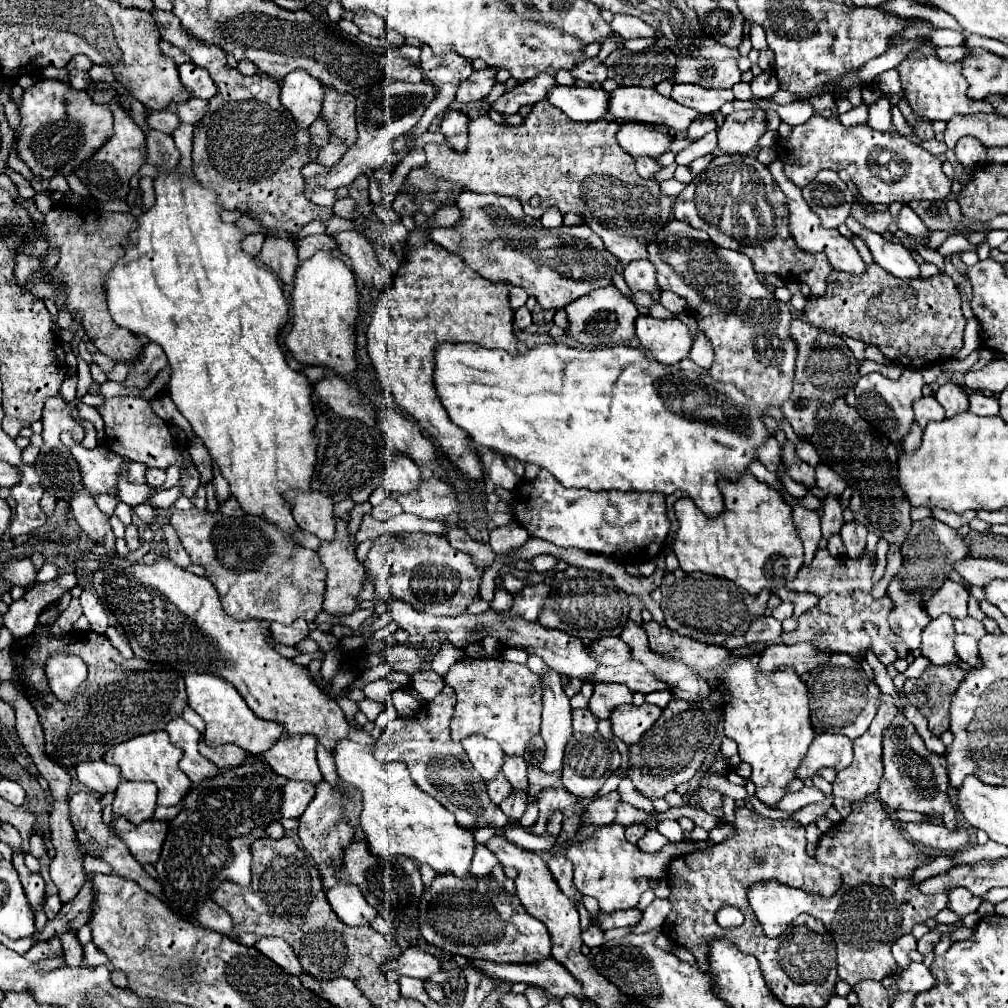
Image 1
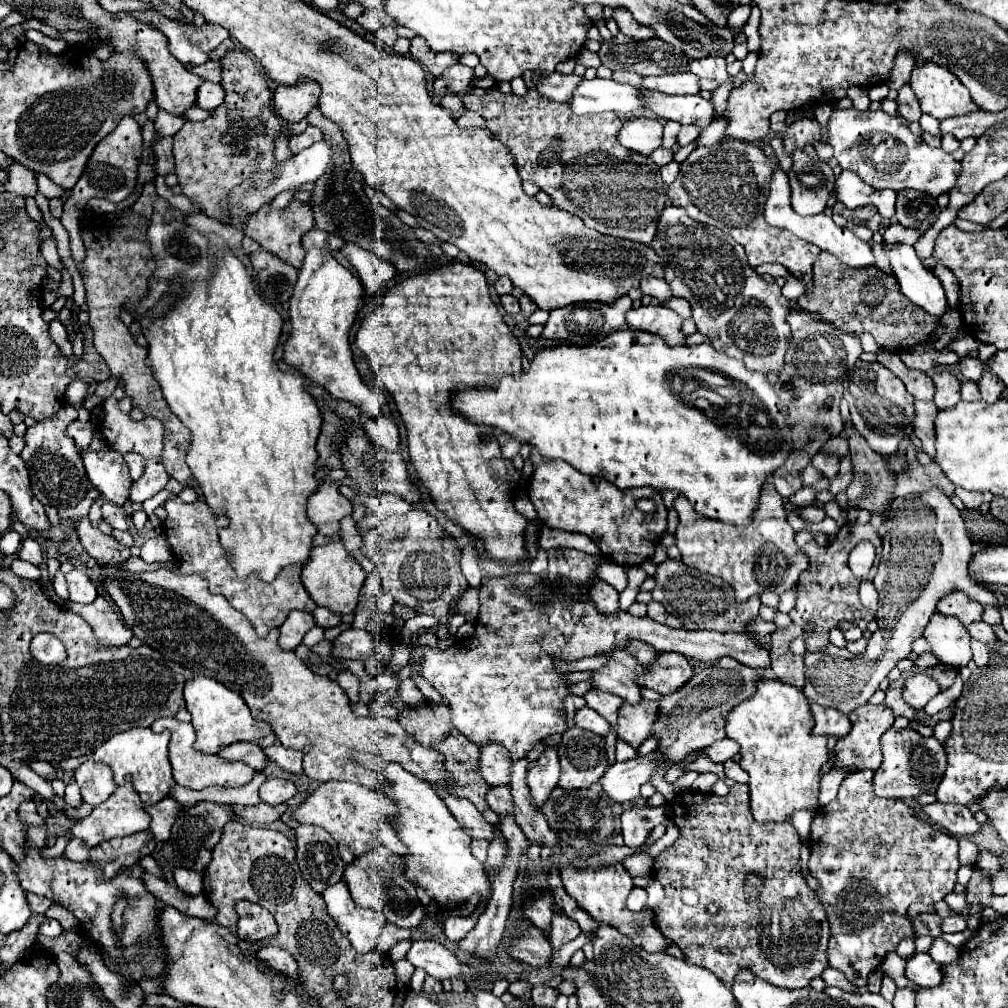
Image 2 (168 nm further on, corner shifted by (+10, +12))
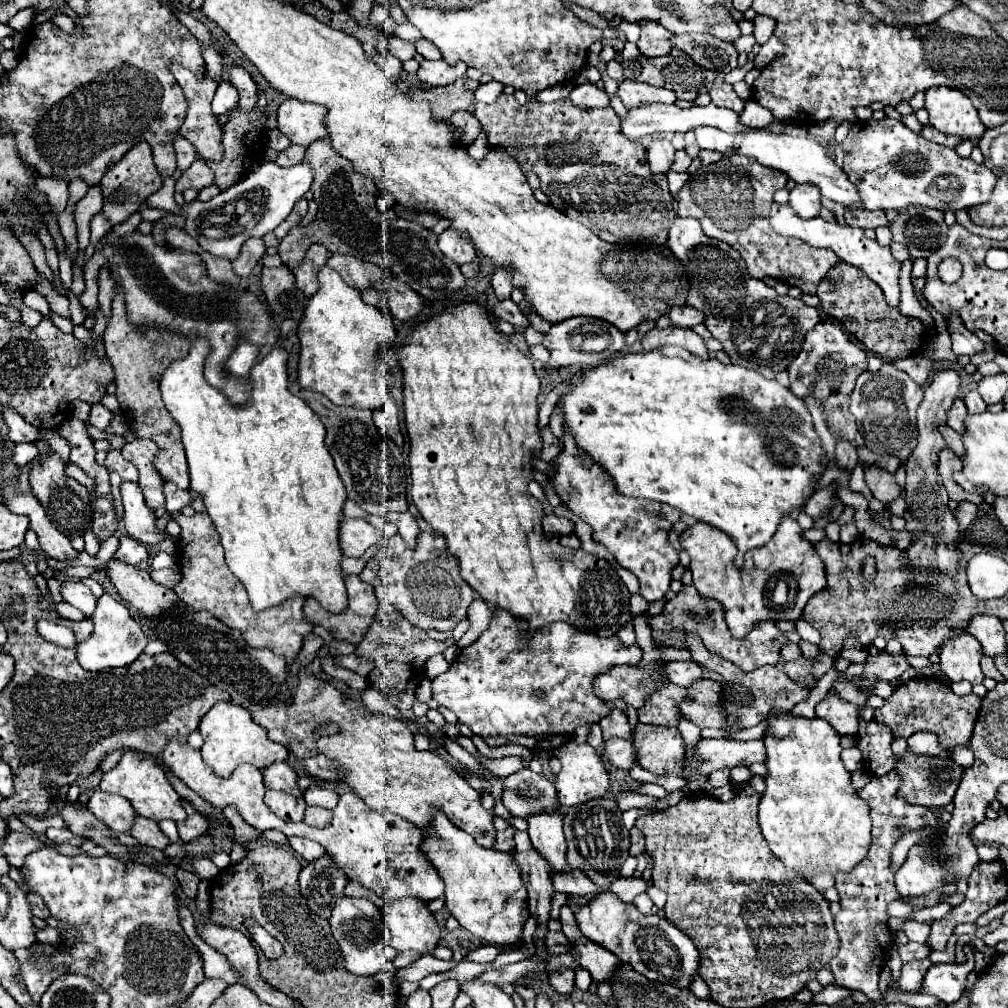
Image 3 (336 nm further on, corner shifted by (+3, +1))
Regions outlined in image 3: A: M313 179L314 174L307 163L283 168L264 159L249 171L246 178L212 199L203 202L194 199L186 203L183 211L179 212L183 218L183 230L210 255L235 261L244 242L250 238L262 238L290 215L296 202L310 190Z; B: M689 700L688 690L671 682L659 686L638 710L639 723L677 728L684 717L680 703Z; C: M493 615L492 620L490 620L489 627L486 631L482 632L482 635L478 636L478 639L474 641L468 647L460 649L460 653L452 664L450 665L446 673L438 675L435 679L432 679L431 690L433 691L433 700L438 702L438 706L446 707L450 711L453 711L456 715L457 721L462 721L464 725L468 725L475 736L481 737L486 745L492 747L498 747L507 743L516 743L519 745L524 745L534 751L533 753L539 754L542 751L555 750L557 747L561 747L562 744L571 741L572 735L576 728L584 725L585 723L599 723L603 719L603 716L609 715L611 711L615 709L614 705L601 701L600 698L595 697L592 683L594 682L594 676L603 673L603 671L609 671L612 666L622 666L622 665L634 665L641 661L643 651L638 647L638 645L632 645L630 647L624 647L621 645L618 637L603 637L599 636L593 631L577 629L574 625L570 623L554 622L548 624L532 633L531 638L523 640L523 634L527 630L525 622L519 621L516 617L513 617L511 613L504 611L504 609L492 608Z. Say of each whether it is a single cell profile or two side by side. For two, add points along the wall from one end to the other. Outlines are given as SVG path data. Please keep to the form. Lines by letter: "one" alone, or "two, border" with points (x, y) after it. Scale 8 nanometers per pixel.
A: one
B: one
C: one

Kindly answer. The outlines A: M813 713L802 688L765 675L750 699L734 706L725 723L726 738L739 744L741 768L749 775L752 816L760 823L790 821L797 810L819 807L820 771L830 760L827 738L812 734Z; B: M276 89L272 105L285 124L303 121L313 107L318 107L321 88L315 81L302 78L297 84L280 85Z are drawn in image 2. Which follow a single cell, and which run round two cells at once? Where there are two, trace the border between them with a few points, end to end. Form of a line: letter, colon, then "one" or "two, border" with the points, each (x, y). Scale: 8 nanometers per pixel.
A: one
B: one

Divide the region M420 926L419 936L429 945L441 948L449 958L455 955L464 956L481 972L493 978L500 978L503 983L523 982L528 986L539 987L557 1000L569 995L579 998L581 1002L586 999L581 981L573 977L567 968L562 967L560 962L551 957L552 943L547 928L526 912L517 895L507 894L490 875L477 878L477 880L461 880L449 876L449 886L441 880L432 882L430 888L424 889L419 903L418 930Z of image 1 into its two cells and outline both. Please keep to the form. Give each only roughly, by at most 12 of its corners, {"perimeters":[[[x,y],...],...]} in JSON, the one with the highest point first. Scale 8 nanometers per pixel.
{"perimeters":[[[490,875],[424,889],[417,928],[446,956],[531,964],[547,928]],[[552,957],[531,964],[473,960],[503,983],[586,999],[581,981]]]}

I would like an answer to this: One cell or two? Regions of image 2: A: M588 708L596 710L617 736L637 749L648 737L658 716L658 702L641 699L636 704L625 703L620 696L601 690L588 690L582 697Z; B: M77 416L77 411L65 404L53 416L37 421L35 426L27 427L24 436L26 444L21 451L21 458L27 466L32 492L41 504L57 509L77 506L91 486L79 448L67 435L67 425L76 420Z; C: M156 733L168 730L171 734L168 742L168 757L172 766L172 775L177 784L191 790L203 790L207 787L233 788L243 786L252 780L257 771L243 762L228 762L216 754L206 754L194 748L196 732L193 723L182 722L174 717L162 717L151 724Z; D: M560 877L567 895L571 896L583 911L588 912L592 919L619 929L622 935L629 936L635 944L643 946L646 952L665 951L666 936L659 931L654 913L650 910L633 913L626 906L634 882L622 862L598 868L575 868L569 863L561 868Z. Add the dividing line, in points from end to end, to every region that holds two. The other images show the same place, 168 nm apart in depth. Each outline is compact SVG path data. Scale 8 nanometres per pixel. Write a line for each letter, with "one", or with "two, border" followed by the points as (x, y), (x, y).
A: two, border (623, 701), (617, 711), (615, 729)
B: one
C: one
D: one

